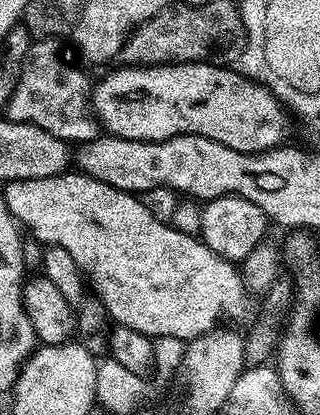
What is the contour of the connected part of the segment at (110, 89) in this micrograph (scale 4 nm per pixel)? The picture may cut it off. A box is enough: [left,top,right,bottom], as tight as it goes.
[92,62,290,152]

